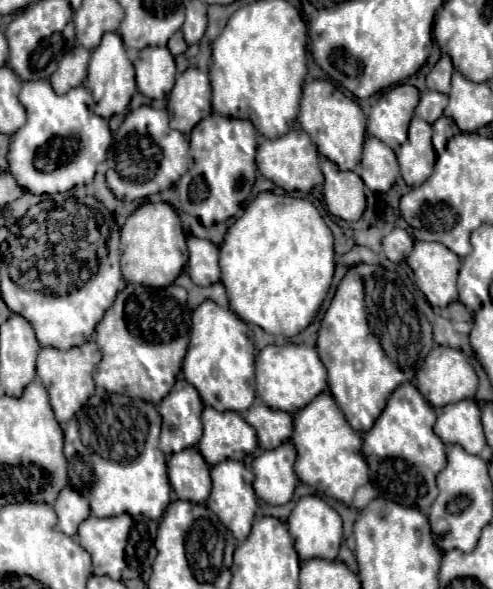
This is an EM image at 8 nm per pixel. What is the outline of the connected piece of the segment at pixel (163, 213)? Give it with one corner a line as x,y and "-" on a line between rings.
144,202
134,210
120,230
120,240
124,246
122,254
122,274
126,282
162,288
172,284
188,262
186,236
176,210
166,202

